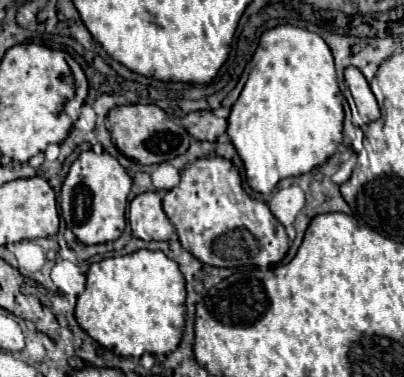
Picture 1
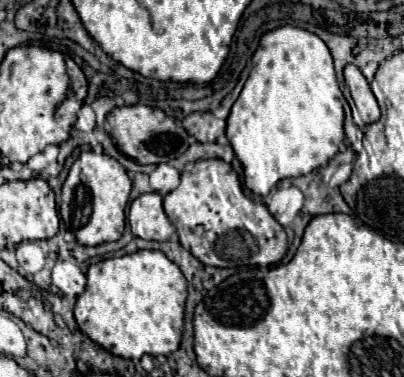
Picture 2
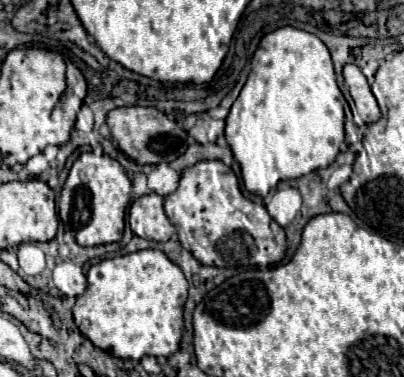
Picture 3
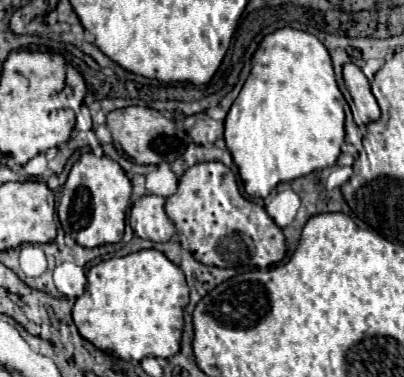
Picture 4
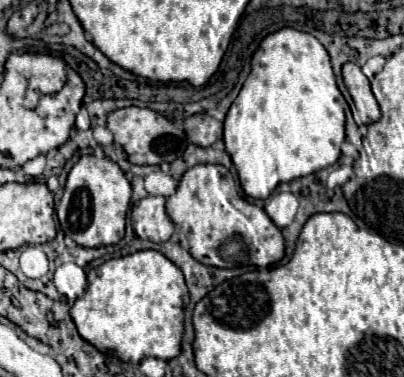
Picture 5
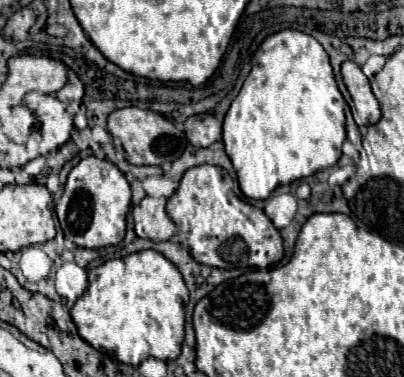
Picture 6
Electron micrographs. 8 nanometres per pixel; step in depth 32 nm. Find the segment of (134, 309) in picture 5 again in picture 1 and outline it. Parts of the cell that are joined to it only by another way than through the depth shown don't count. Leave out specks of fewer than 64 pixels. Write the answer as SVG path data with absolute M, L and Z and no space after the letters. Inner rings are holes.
M138 250L126 256L106 258L102 262L90 264L86 272L86 290L78 296L76 302L76 322L80 328L94 338L100 346L108 348L118 356L140 358L144 352L148 354L170 354L178 348L182 332L184 332L184 314L186 314L186 282L176 262L172 262L164 252Z

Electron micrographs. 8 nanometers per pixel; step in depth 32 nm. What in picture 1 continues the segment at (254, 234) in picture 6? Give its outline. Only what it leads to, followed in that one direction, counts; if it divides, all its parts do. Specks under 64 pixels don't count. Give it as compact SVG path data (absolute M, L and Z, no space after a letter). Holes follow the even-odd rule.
M200 158L190 164L182 170L180 184L168 190L162 202L170 222L176 226L180 244L194 252L202 264L226 268L246 264L268 267L280 262L290 248L286 230L274 218L268 204L254 200L244 192L238 170L224 158ZM190 188L198 188L194 200L190 200Z

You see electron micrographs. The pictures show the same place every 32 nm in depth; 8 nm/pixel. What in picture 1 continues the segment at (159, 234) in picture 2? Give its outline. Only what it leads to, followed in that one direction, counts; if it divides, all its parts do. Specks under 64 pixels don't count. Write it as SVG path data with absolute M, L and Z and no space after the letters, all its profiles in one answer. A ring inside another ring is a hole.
M158 192L138 194L130 202L128 220L132 236L140 240L168 240L174 234L174 226L162 210L162 196Z

